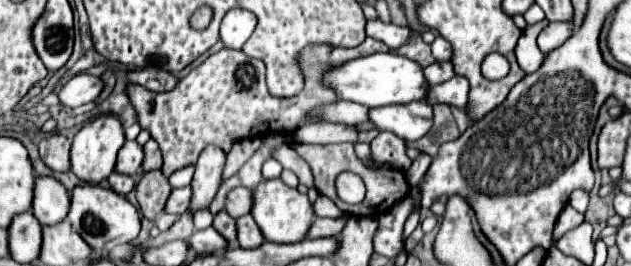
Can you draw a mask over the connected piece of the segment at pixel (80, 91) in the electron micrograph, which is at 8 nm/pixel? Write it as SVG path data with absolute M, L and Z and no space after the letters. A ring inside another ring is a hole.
M80 73L72 77L58 93L60 103L66 107L80 107L86 103L96 101L96 97L102 93L104 83L100 77L94 77L90 73Z

